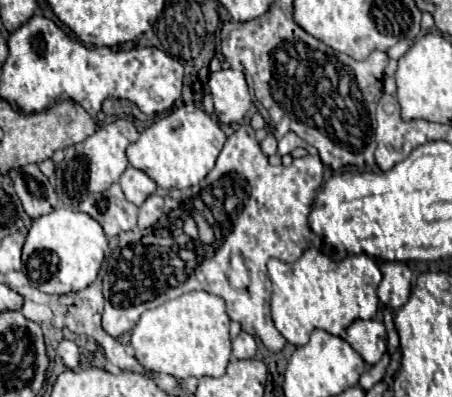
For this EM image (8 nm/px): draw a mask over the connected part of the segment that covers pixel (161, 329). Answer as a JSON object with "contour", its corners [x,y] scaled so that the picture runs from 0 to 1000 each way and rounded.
{"contour":[[[420,733],[314,793],[292,829],[296,899],[332,935],[372,940],[381,950],[487,950],[509,909],[509,798],[496,753],[456,733]]]}

